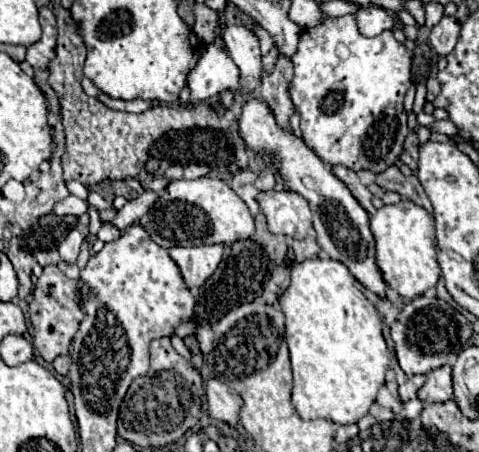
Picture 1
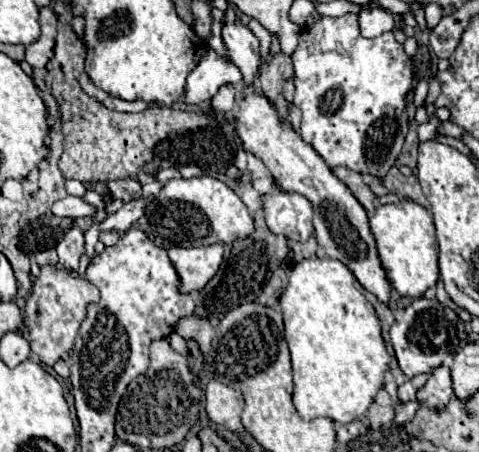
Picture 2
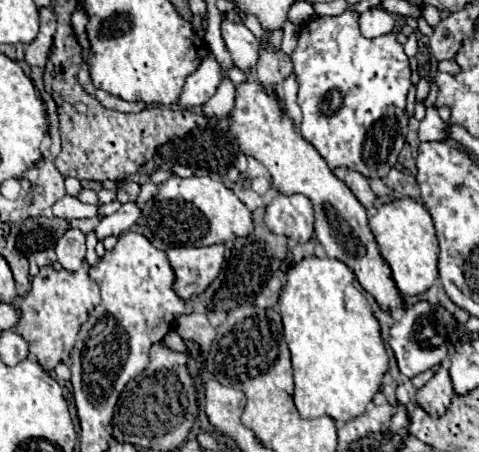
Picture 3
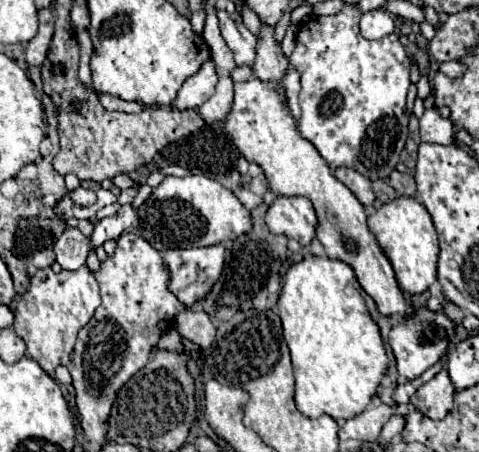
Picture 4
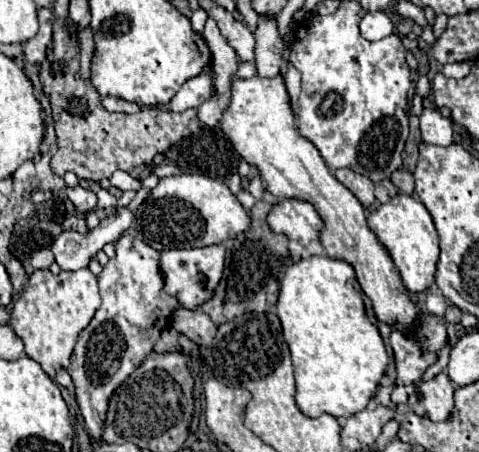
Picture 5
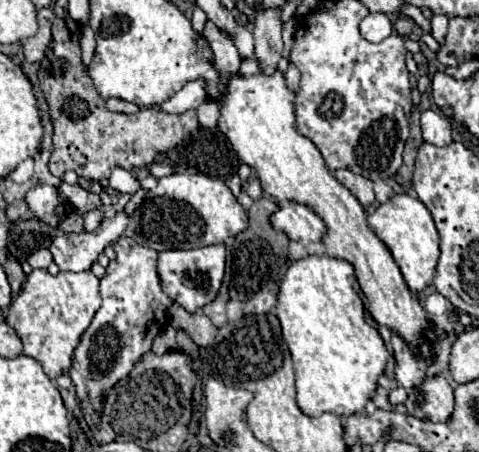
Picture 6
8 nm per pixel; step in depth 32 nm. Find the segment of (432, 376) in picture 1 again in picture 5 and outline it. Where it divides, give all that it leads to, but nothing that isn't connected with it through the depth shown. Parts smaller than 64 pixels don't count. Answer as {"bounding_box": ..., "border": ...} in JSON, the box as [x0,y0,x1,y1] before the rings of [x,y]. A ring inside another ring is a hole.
{"bounding_box":[406,374,454,422],"border":[[[446,374],[422,382],[408,398],[406,406],[416,416],[426,416],[432,422],[444,422],[454,408],[454,386]]]}

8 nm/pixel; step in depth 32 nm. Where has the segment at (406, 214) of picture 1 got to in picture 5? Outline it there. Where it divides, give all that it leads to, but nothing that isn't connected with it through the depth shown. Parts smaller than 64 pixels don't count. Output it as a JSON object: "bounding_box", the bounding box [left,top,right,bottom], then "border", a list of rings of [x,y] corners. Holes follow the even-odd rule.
{"bounding_box":[368,194,440,292],"border":[[[396,194],[390,202],[382,204],[368,216],[368,226],[390,252],[408,292],[424,292],[434,284],[434,272],[440,254],[438,232],[434,228],[430,212],[420,200],[408,194]]]}

